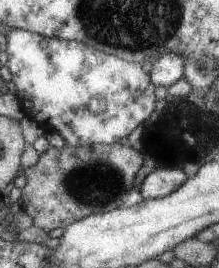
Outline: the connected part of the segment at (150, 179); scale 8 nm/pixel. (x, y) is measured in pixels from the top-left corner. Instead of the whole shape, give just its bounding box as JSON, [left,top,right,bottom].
[138,169,187,199]

